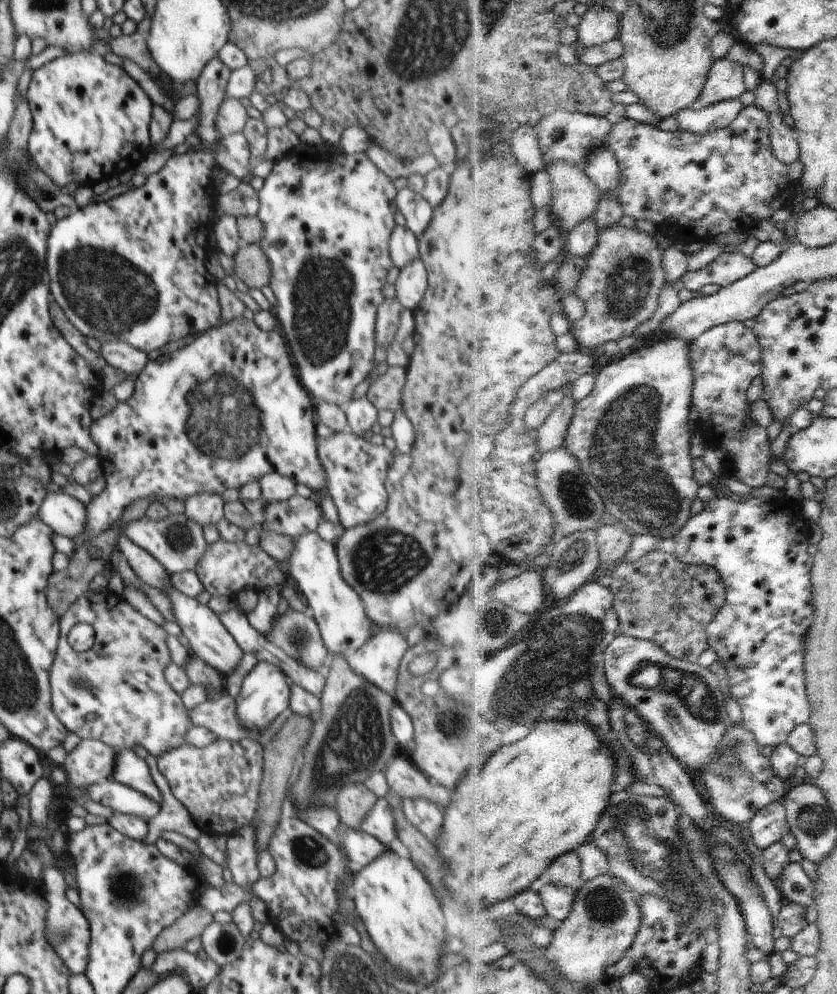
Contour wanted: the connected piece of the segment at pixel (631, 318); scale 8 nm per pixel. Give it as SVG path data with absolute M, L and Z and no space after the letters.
M619 223L601 231L596 250L584 258L587 267L575 288L587 308L585 316L573 322L571 329L581 349L598 348L612 340L618 343L636 334L638 328L656 316L669 281L664 266L665 250L658 242L659 236Z

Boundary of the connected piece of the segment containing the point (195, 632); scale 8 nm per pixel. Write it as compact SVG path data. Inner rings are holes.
M171 584L171 588L165 591L168 598L172 601L175 622L182 629L182 637L188 644L190 653L199 659L202 659L208 666L216 669L219 673L229 676L238 668L240 660L245 653L234 640L234 637L226 630L224 624L220 620L219 615L214 613L208 605L202 604L199 598L193 599L192 597L182 594Z

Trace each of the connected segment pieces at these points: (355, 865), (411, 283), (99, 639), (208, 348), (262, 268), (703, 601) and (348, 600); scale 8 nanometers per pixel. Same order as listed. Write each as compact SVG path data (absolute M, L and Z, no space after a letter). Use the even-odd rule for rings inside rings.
M348 828L344 844L340 846L341 851L349 860L349 868L356 872L388 850L382 841L371 834L353 828Z
M421 259L408 263L401 268L395 282L395 299L403 306L414 311L420 304L429 285L429 276Z
M88 589L59 617L59 631L57 653L49 672L51 707L70 733L77 734L81 740L98 739L116 751L132 751L142 746L156 758L186 744L187 730L194 724L181 696L164 676L165 668L171 663L171 652L167 645L168 634L162 626L136 611L121 595ZM79 622L91 623L95 632L94 645L82 652L74 650L66 639L70 629Z
M243 316L237 317L231 324L224 325L220 328L217 326L204 331L199 338L188 344L184 348L165 353L159 359L150 361L146 368L137 376L134 394L129 400L119 402L112 412L100 419L91 422L90 432L92 440L96 443L99 450L102 474L105 478L106 486L96 495L88 504L86 504L86 528L80 537L72 539L75 545L84 544L89 538L112 528L125 508L134 502L137 498L152 498L156 500L158 496L164 498L176 498L176 500L185 501L188 497L200 493L218 493L224 494L228 489L238 489L243 487L247 482L253 480L259 481L265 474L276 471L283 474L296 484L304 484L312 490L319 490L321 493L326 492L327 474L321 458L317 451L316 435L316 414L314 410L314 401L309 392L301 385L297 378L295 365L290 360L292 354L288 351L288 344L279 329L264 331L257 323Z
M260 244L240 246L234 260L236 274L249 288L261 289L271 281L271 266Z
M662 549L652 551L633 563L624 563L609 582L615 594L615 605L621 618L620 635L648 639L663 646L670 654L679 659L688 659L691 663L702 662L702 654L710 650L710 633L708 628L727 605L728 586L721 570L701 564L685 563L675 553Z
M316 531L294 538L288 577L292 578L319 626L326 651L346 656L361 649L372 637L375 626L367 615L362 598L342 576L336 544L325 541Z

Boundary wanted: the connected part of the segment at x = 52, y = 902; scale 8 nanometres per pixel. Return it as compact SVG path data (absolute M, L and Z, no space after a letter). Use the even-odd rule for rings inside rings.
M48 867L43 872L43 891L48 899L48 912L46 913L46 936L51 947L60 955L63 963L69 968L72 975L84 973L89 961L89 944L91 941L91 930L88 919L84 913L77 908L66 897L66 889L69 882L62 867Z

